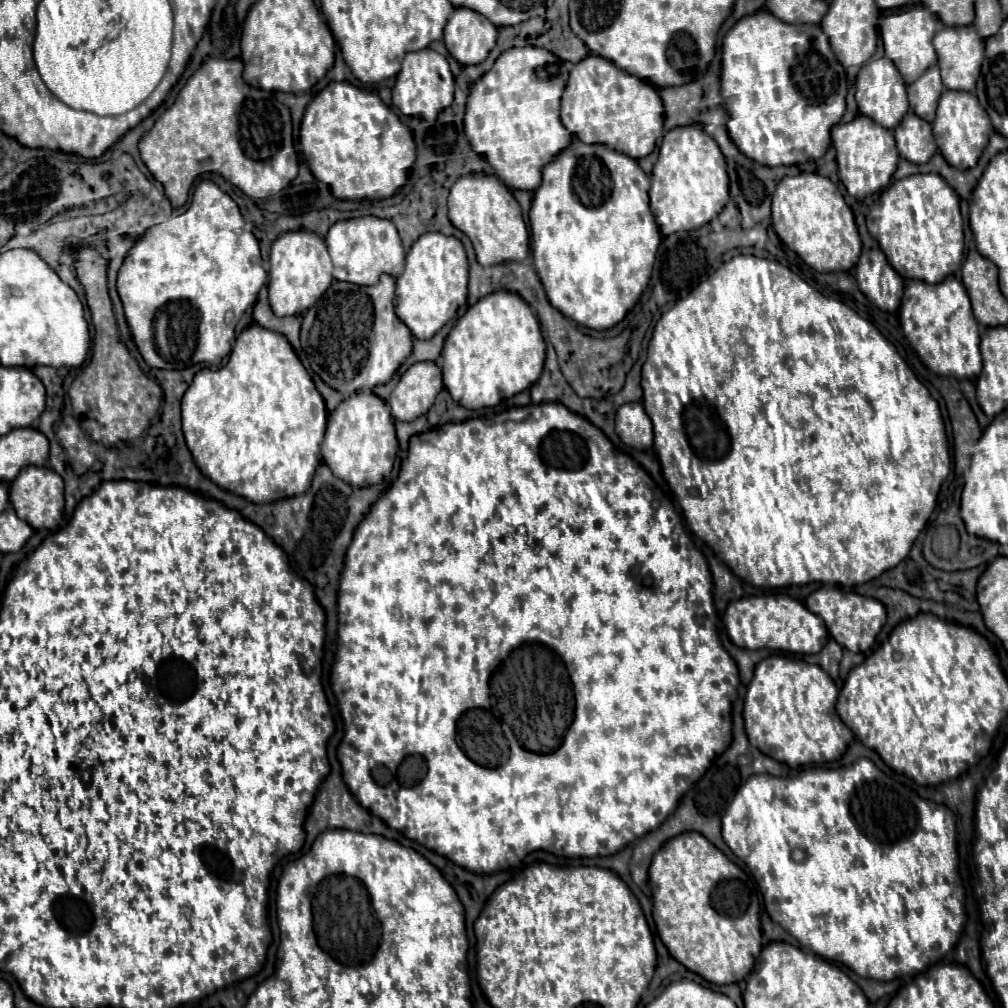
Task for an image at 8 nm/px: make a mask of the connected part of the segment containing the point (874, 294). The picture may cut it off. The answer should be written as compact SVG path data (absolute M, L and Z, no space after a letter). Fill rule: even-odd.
M878 247L864 251L856 265L856 281L860 291L882 311L894 313L900 307L904 279L890 267Z

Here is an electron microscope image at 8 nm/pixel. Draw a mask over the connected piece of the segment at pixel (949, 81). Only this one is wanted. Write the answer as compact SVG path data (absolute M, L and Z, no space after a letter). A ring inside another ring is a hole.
M972 25L968 27L944 27L934 37L934 47L938 53L938 67L942 73L942 83L952 91L976 91L976 81L980 75L982 59L984 59L984 39L978 37Z

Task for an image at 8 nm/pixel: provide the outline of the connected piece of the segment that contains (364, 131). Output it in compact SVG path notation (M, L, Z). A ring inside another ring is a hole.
M330 83L312 99L300 125L300 145L314 177L326 183L336 199L346 201L392 197L406 183L408 171L416 161L416 145L410 129L402 125L398 115L390 111L378 95L358 89L350 83Z

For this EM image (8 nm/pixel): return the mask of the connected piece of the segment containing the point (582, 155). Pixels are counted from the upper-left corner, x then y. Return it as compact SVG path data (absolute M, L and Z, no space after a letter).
M574 139L548 167L544 167L542 183L534 193L530 207L532 257L546 297L564 317L570 317L582 327L606 331L620 323L636 305L646 289L656 249L660 245L660 229L654 221L648 201L650 177L640 165L606 145L586 145Z

